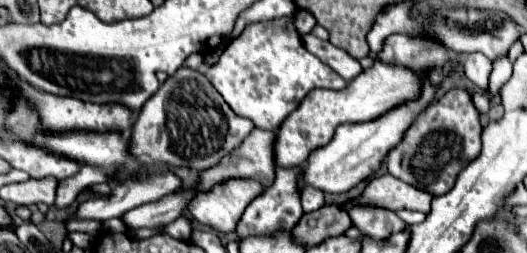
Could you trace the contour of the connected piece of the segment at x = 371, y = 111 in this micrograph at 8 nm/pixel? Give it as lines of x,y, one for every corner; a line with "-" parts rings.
374,62
370,70
364,70
356,80
348,84
344,90
312,90
300,106
280,124
276,130
274,142
274,162
282,168
300,166
316,146
324,146
330,142
336,126
344,122
366,122
382,116
392,106
400,102
414,100
420,94
420,80
416,74
402,66
388,66
382,62

